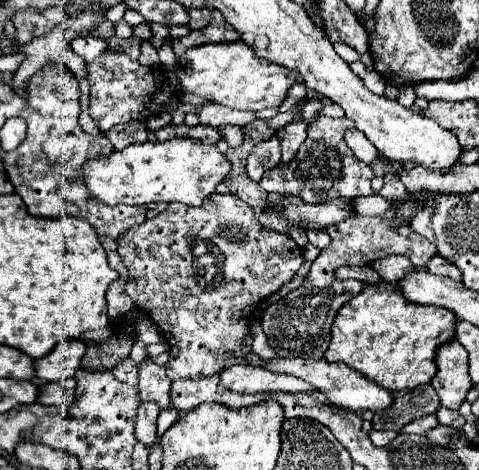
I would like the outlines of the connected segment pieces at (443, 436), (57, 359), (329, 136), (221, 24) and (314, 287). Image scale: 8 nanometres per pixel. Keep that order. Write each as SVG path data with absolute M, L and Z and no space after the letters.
M438 424L434 430L430 430L426 436L434 442L434 444L440 444L440 446L446 446L448 444L448 436L456 434L456 430L452 430L450 426L442 426Z
M82 340L60 342L52 348L48 356L36 360L36 376L46 382L58 382L68 376L74 376L84 352L86 344Z
M316 116L308 126L308 138L300 146L298 154L288 164L278 164L272 170L266 170L260 180L260 186L266 192L298 196L308 204L320 204L324 200L338 196L358 198L374 194L372 190L374 170L368 164L360 162L356 156L352 156L352 150L344 140L348 128L352 128L352 122L346 118L334 120L328 116Z
M214 12L208 28L192 30L188 36L172 40L172 48L174 48L176 56L182 56L186 52L186 48L190 48L190 46L200 46L200 44L208 44L208 42L236 42L236 40L238 40L236 30L220 16L220 12Z
M354 216L326 228L326 232L330 234L332 244L326 250L322 250L320 256L312 262L304 286L274 302L264 312L262 328L268 338L268 346L280 352L282 358L304 356L320 360L330 344L330 326L336 312L342 304L346 304L362 292L362 282L358 280L336 280L334 268L344 264L370 264L372 260L390 254L404 254L416 268L424 268L430 256L436 254L436 246L430 244L424 236L418 236L408 222L392 226L392 222L388 222L386 216Z

